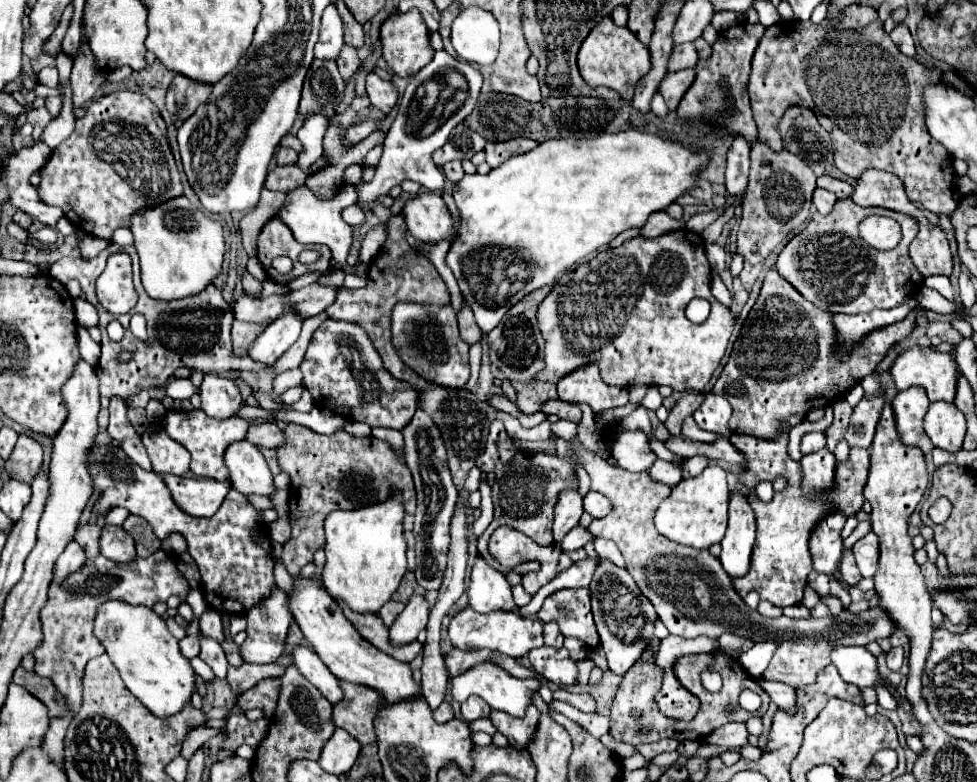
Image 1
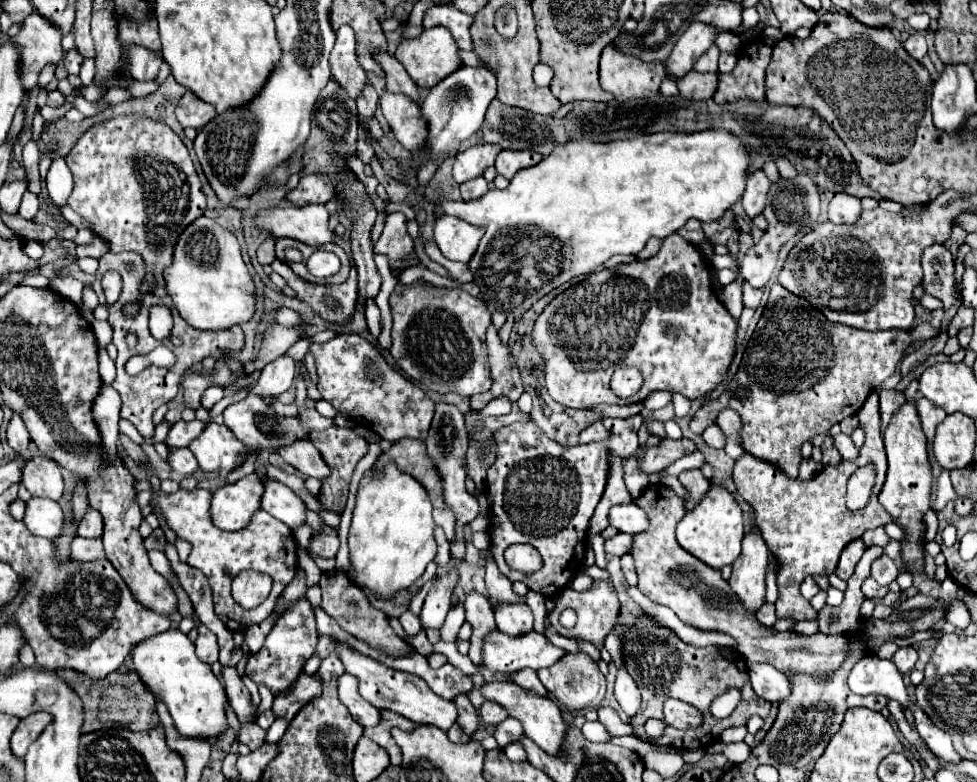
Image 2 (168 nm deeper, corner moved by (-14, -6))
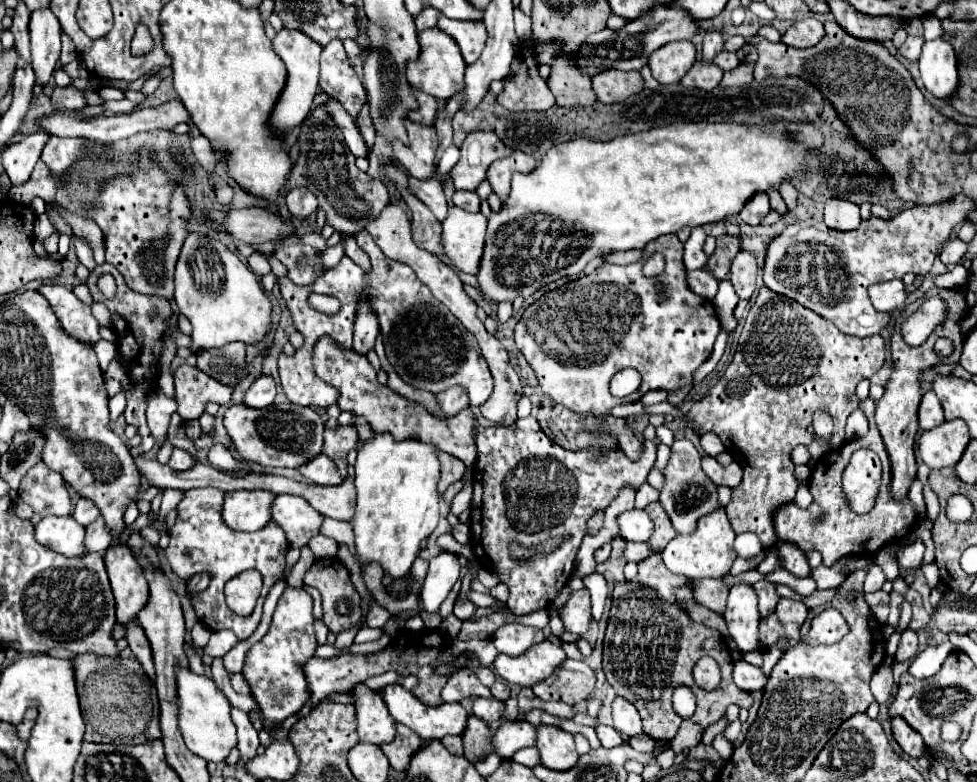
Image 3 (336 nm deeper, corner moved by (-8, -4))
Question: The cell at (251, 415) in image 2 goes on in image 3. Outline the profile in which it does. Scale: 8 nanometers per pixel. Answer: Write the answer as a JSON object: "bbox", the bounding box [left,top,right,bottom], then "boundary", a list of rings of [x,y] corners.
{"bbox":[223,403,323,467],"boundary":[[[245,403],[231,405],[225,411],[223,425],[237,449],[237,453],[245,461],[271,465],[271,467],[299,467],[313,455],[321,453],[323,445],[323,419],[313,407],[301,407],[293,403],[271,405],[263,409],[247,407]]]}

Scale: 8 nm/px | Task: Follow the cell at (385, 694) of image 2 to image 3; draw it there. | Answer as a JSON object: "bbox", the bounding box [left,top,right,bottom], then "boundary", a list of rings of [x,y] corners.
{"bbox":[379,683,467,741],"boundary":[[[397,683],[385,685],[379,693],[381,693],[391,717],[395,721],[407,725],[409,729],[413,729],[423,741],[427,741],[427,739],[443,739],[445,735],[461,735],[463,729],[465,729],[467,711],[459,703],[443,703],[443,705],[437,705],[437,707],[429,707],[429,705],[421,703],[411,691],[407,691],[405,687],[401,687]]]}

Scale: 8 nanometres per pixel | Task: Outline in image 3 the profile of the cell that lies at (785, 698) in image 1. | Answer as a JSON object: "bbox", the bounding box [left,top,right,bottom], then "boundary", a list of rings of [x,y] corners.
{"bbox":[733,661,769,691],"boundary":[[[735,661],[735,667],[733,667],[733,681],[739,689],[743,691],[763,691],[769,677],[763,673],[761,667],[755,667],[747,661]]]}

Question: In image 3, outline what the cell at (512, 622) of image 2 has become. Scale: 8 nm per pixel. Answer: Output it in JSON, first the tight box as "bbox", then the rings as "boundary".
{"bbox":[493,623,543,655],"boundary":[[[505,623],[493,635],[493,643],[497,651],[507,655],[521,655],[537,641],[543,641],[541,629],[519,625],[519,623]]]}

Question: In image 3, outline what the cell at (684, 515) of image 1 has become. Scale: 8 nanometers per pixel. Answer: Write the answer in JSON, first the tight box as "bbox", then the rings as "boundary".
{"bbox":[663,507,737,579],"boundary":[[[719,507],[717,511],[711,511],[709,515],[703,515],[697,521],[697,527],[689,535],[677,533],[675,539],[669,541],[669,545],[663,549],[663,561],[665,565],[679,575],[687,575],[689,579],[705,579],[705,577],[723,577],[729,573],[737,553],[733,549],[735,531],[727,519],[725,507]]]}

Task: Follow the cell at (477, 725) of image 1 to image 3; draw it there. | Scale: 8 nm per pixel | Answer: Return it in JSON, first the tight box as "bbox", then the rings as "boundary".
{"bbox":[493,721,535,759],"boundary":[[[503,721],[493,735],[493,751],[501,759],[511,759],[517,749],[535,745],[535,727],[527,721]]]}

